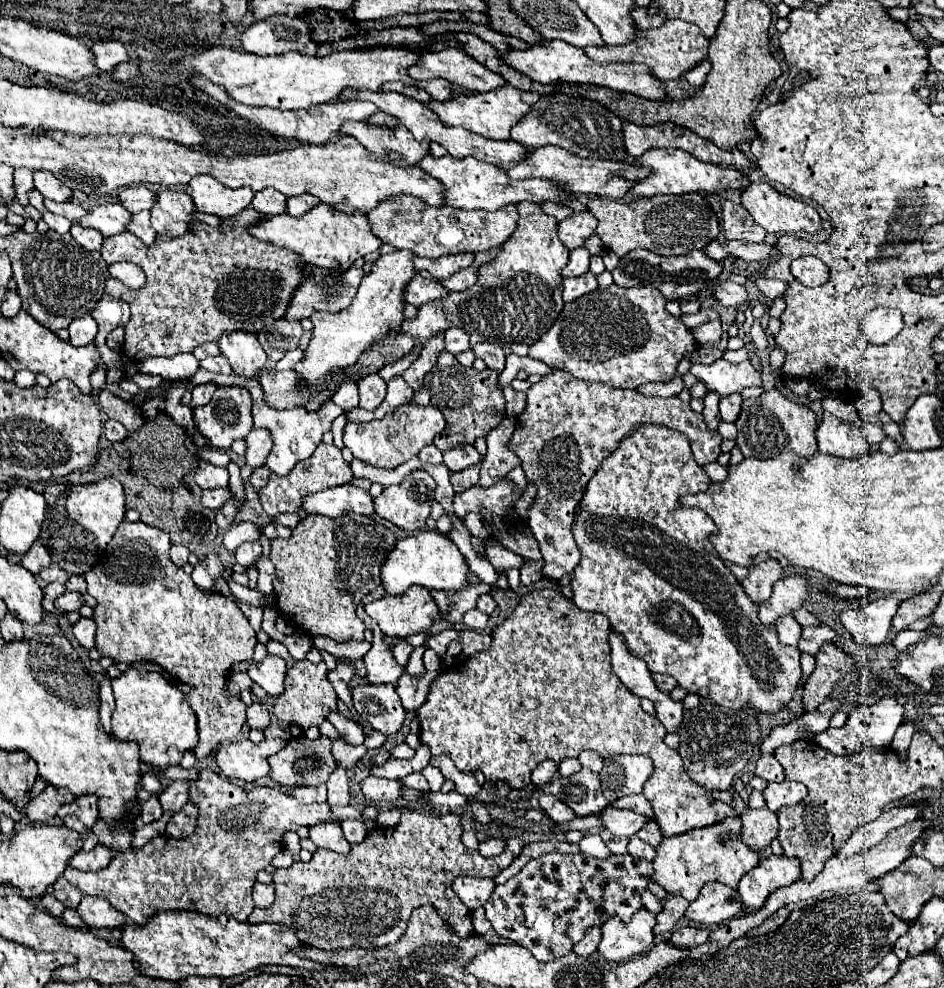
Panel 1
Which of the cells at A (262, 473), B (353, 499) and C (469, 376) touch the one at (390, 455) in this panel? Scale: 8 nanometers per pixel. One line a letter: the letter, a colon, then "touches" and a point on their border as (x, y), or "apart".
A: apart
B: apart
C: touches (439, 411)

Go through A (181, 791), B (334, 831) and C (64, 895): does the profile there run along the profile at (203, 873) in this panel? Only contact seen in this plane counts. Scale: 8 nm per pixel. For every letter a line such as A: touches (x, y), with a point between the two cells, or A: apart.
A: touches (188, 790)
B: touches (323, 821)
C: touches (73, 885)

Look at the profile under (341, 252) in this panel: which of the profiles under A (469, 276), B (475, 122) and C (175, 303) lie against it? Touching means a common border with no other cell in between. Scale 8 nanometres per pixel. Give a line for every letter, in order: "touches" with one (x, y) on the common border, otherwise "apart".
A: apart
B: apart
C: touches (271, 242)

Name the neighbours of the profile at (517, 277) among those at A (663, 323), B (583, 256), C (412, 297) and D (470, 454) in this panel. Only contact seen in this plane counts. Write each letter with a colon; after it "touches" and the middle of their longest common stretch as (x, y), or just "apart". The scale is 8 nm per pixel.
A: touches (550, 327)
B: touches (566, 265)
C: touches (435, 300)
D: apart

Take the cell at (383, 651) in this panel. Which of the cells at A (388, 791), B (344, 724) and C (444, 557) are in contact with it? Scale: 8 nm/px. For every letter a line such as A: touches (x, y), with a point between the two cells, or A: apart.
A: apart
B: apart
C: apart

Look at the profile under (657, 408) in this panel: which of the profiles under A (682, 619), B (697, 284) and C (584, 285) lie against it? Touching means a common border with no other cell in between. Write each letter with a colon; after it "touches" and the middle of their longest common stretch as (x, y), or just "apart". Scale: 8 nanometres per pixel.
A: touches (606, 457)
B: apart
C: apart

